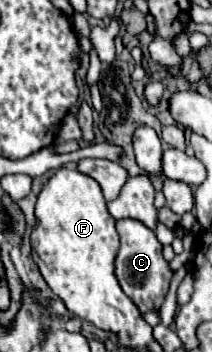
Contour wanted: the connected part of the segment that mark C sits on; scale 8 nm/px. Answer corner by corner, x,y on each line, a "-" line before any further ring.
132,218
118,220
116,230
120,234
120,250
116,254
114,272
116,272
120,288
142,312
160,310
160,306
168,294
170,280
172,280
170,264
162,256
162,244
158,242
154,230
150,230
148,226
144,226
138,220
132,220

